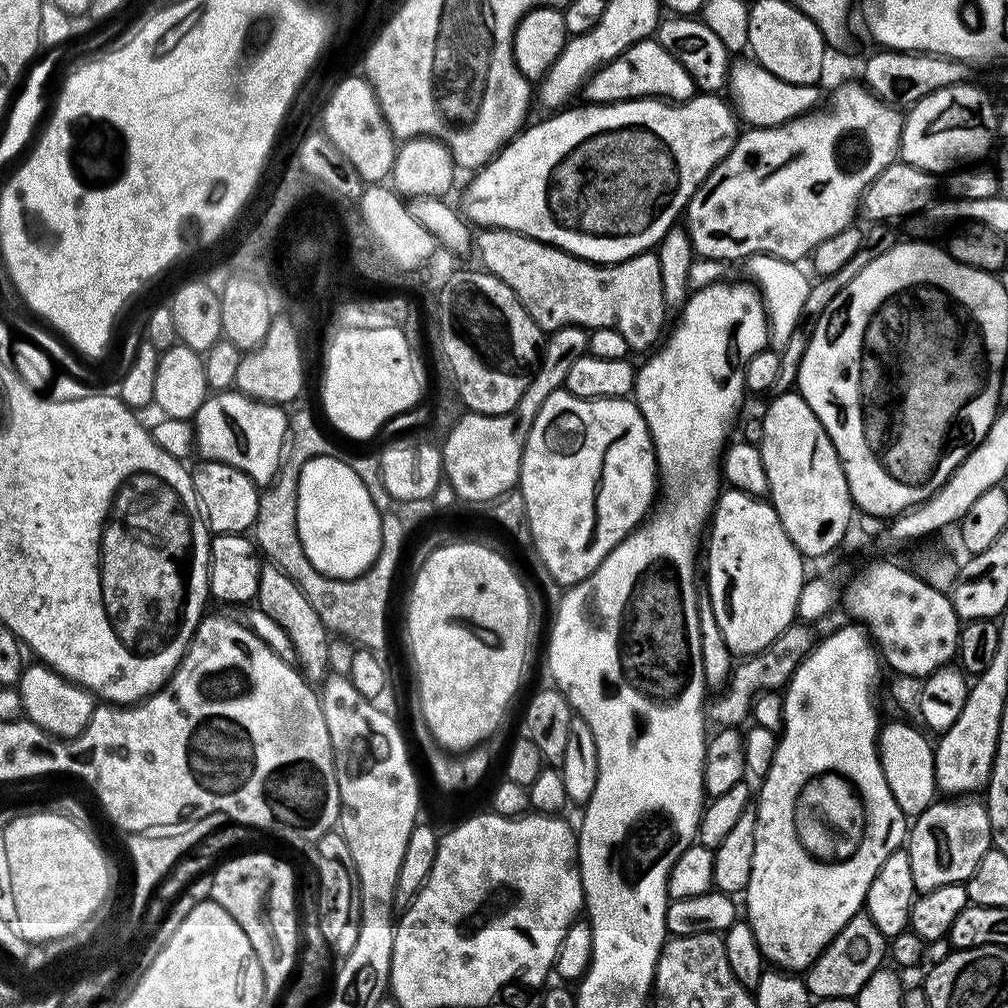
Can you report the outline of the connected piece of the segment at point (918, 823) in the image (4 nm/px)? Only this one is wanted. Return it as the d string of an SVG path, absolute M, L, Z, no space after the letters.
M974 796L942 798L933 801L927 810L913 819L906 838L906 851L917 893L967 883L986 850L993 847L988 807L981 799L976 799Z

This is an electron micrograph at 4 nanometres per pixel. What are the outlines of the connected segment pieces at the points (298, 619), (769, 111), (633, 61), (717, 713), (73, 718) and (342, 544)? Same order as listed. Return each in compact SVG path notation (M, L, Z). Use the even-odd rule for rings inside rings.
M265 563L260 570L255 603L263 612L270 614L270 618L274 618L274 622L278 622L278 626L282 626L286 634L290 634L290 642L296 654L295 663L304 679L313 686L322 685L330 673L328 667L328 659L332 656L331 650L328 649L330 633L325 628L322 618L318 618L318 610L310 606L306 594L302 594L299 586L281 568Z
M755 59L740 60L731 65L728 70L727 91L732 91L730 95L731 103L738 113L741 121L745 120L745 125L758 128L773 128L779 124L785 124L788 120L796 120L815 109L820 100L819 87L816 84L791 84L782 82L770 70L766 70L762 65L757 64Z
M654 38L638 42L627 48L622 55L614 58L604 67L599 68L582 89L583 95L588 95L589 101L597 104L614 104L617 100L642 100L645 98L663 98L669 102L691 100L697 95L698 89L694 78Z
M794 622L786 628L762 651L756 652L755 655L739 661L734 667L729 682L725 687L726 695L720 695L712 704L710 704L709 717L720 724L722 728L737 727L746 716L749 717L751 708L758 693L762 691L778 690L785 687L789 677L794 669L800 664L801 660L808 655L810 643L808 644L808 630L805 623Z
M39 662L29 663L25 667L20 676L18 691L23 715L53 738L71 738L82 734L98 707L97 697L87 692L81 684L75 684L65 676L58 675L53 668Z
M316 456L302 465L294 511L302 550L322 575L352 580L367 572L378 558L382 512L347 459Z

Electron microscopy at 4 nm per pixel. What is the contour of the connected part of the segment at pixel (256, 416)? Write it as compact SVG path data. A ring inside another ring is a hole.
M216 390L211 394L205 396L202 406L197 410L194 417L194 448L195 451L201 452L201 457L204 460L218 460L222 464L229 464L234 466L238 470L242 470L249 478L256 483L258 486L268 486L271 485L272 479L280 473L280 465L286 455L286 445L290 440L290 416L287 411L283 412L285 409L281 405L276 403L269 403L267 400L256 400L254 397L246 395L244 392L239 392L237 390Z

